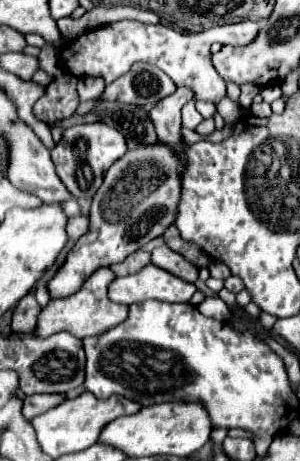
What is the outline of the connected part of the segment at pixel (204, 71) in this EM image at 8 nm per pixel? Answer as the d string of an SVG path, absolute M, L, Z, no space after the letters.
M117 21L117 23L91 29L83 33L81 37L69 41L61 49L61 63L63 63L63 71L75 75L77 79L101 77L105 79L107 85L119 79L121 75L125 75L133 63L151 63L163 69L175 81L177 87L193 89L197 99L219 103L219 99L225 97L227 91L225 91L225 81L211 65L209 47L213 43L235 45L235 47L249 45L257 37L257 33L259 33L257 21L241 21L235 25L213 27L203 33L195 33L195 35L181 35L165 25L145 25L139 21Z

